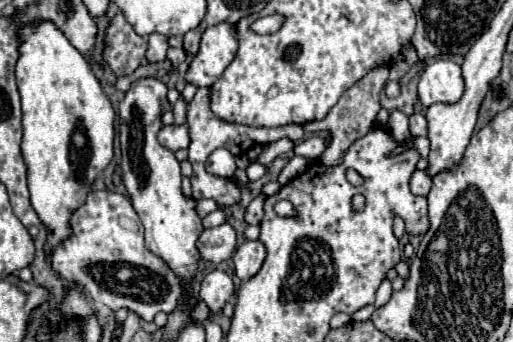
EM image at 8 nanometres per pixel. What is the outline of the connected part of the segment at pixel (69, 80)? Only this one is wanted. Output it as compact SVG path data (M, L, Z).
M52 21L22 25L18 29L18 41L20 57L16 63L16 85L22 97L22 155L28 165L28 189L32 207L48 227L46 251L52 251L70 235L68 221L72 211L84 203L96 175L112 161L116 113L98 79L94 77L88 61Z

